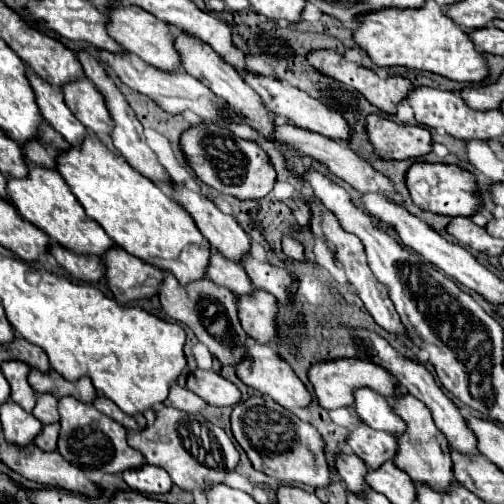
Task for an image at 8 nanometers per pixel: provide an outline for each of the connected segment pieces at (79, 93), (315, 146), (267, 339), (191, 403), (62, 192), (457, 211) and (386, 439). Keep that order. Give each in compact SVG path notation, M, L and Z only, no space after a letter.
M87 78L63 84L61 92L65 96L65 104L87 130L99 136L111 134L113 118L105 106L105 100Z
M277 124L275 136L277 136L279 142L283 142L283 144L287 144L287 146L293 146L295 150L303 152L305 156L309 156L309 158L313 158L313 160L323 162L323 164L329 168L329 172L333 172L335 176L339 176L341 180L345 180L347 184L351 184L351 186L353 186L355 190L359 190L361 194L365 194L365 192L377 192L377 194L383 194L385 198L389 198L391 202L397 202L397 204L399 204L397 192L395 192L395 188L393 188L393 182L391 182L389 178L385 178L383 174L379 174L377 170L373 170L371 164L369 164L365 158L357 156L349 146L341 146L339 142L333 142L333 140L321 136L321 134L315 134L315 132L309 132L309 130L291 126L291 124Z
M253 290L253 296L239 296L237 314L245 332L257 342L271 344L277 338L277 300L269 292Z
M173 384L173 388L169 388L169 396L163 404L173 406L183 412L201 412L205 408L205 402L195 392L191 392L189 388L183 388L179 384Z
M29 166L29 174L25 178L7 176L7 194L9 202L15 204L15 208L23 218L27 218L51 240L55 240L57 244L65 246L71 252L101 256L113 246L113 240L107 236L107 232L85 214L79 200L73 196L69 188L65 188L65 180L55 170Z
M417 162L407 172L407 188L413 196L413 202L429 212L447 214L447 216L473 216L483 208L483 200L479 196L477 180L469 170L449 164L427 164Z
M367 424L355 426L347 434L347 444L365 462L367 468L379 468L385 460L393 460L397 452L397 440L389 432L377 432Z

